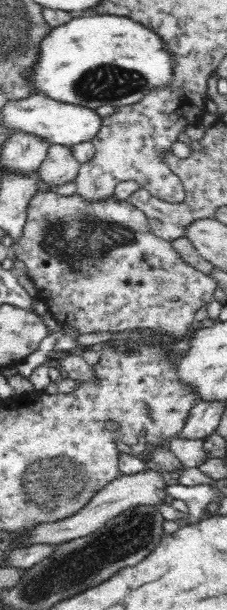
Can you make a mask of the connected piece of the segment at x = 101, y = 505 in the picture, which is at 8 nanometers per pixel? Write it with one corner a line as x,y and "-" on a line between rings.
152,469
145,472
138,472
132,475
121,474
111,483
106,484
93,497
91,502
81,510
81,512
71,516
71,518
57,521
56,523
43,523
37,525
30,534
30,539
26,544
60,544
73,539
83,538
84,536
93,534
104,527
109,521
121,516
123,512
132,511
133,508
157,506
165,502
167,483
163,477
163,473

